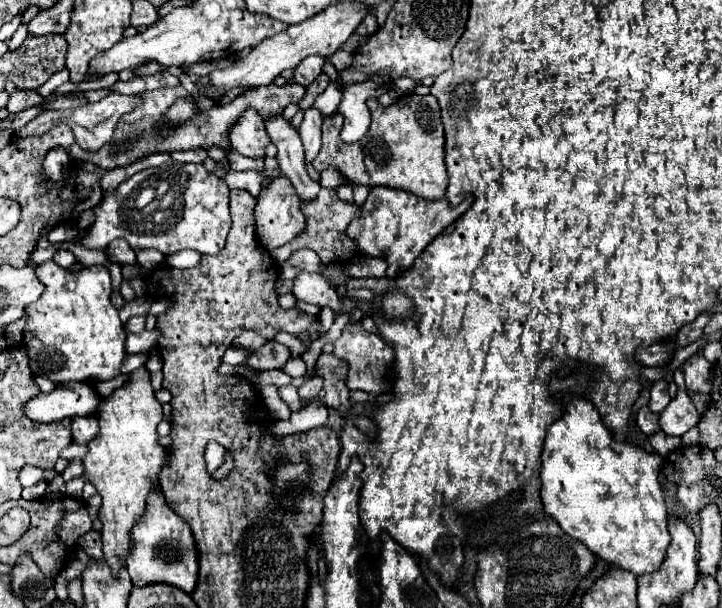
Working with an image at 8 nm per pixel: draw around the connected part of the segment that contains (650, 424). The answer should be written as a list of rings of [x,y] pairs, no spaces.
[[[642,406],[642,408],[638,410],[636,422],[638,422],[638,428],[640,428],[646,436],[652,436],[652,434],[660,432],[660,428],[658,428],[658,414],[650,412],[648,406]]]

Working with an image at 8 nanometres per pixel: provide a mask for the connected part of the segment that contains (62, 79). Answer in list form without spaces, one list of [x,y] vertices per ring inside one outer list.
[[[63,68],[62,70],[54,73],[46,83],[37,89],[37,92],[41,96],[46,97],[67,81],[69,81],[69,72],[66,68]]]

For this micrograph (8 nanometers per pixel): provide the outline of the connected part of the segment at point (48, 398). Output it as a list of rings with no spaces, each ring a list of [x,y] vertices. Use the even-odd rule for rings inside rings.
[[[60,384],[50,394],[34,396],[24,412],[30,420],[56,422],[72,416],[94,416],[98,412],[100,396],[90,384]]]

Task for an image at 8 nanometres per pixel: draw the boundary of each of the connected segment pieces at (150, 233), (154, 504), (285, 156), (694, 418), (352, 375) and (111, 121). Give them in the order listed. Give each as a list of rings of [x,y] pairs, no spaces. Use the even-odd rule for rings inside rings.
[[[168,160],[162,166],[142,170],[132,178],[120,182],[120,186],[114,192],[106,192],[98,202],[98,206],[94,206],[94,216],[96,216],[94,224],[84,232],[84,236],[76,244],[92,250],[104,250],[112,240],[124,238],[132,250],[154,248],[162,252],[166,258],[184,248],[198,250],[202,254],[218,254],[226,244],[226,236],[232,224],[230,208],[228,208],[230,204],[228,192],[230,188],[224,184],[224,180],[208,172],[204,164]]]
[[[152,492],[148,496],[148,510],[146,518],[134,526],[132,530],[134,548],[128,554],[128,574],[136,586],[152,584],[152,582],[166,582],[182,588],[184,592],[192,592],[198,580],[198,552],[194,546],[194,538],[190,526],[182,522],[178,514],[174,514],[164,496]]]
[[[274,116],[272,120],[266,120],[266,132],[278,148],[276,158],[278,158],[280,170],[294,184],[298,198],[302,202],[314,200],[314,196],[318,196],[318,192],[320,192],[320,184],[314,182],[306,174],[302,140],[300,140],[296,128],[292,128],[292,124],[288,120],[284,120],[282,116]]]
[[[680,367],[674,371],[673,381],[678,385],[678,394],[660,414],[660,428],[668,436],[682,436],[698,424],[700,414],[686,392],[684,375]]]
[[[360,322],[348,324],[342,332],[342,336],[334,342],[334,356],[348,362],[348,378],[346,386],[350,390],[364,390],[372,396],[380,392],[388,392],[388,382],[386,382],[386,372],[394,360],[394,350],[374,332],[368,332],[362,328]]]
[[[108,94],[104,96],[100,102],[88,102],[84,106],[76,106],[76,108],[68,108],[68,110],[46,110],[40,116],[36,116],[32,122],[28,122],[24,128],[14,132],[14,138],[26,138],[26,136],[42,136],[46,134],[50,128],[54,128],[58,122],[68,124],[74,130],[76,142],[80,144],[80,148],[88,150],[88,152],[96,152],[98,148],[102,148],[102,144],[108,144],[112,140],[112,132],[116,128],[116,122],[122,118],[122,114],[130,112],[132,108],[136,108],[140,104],[138,96],[122,96],[122,94]]]

